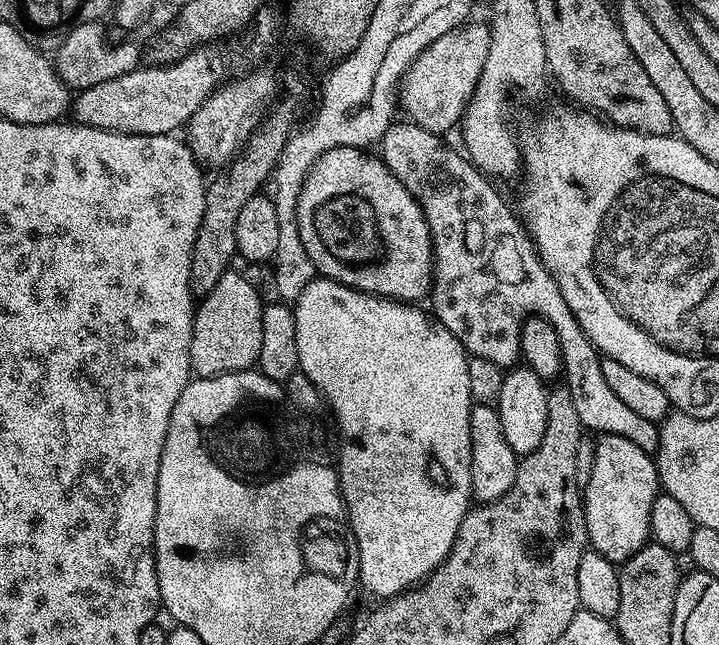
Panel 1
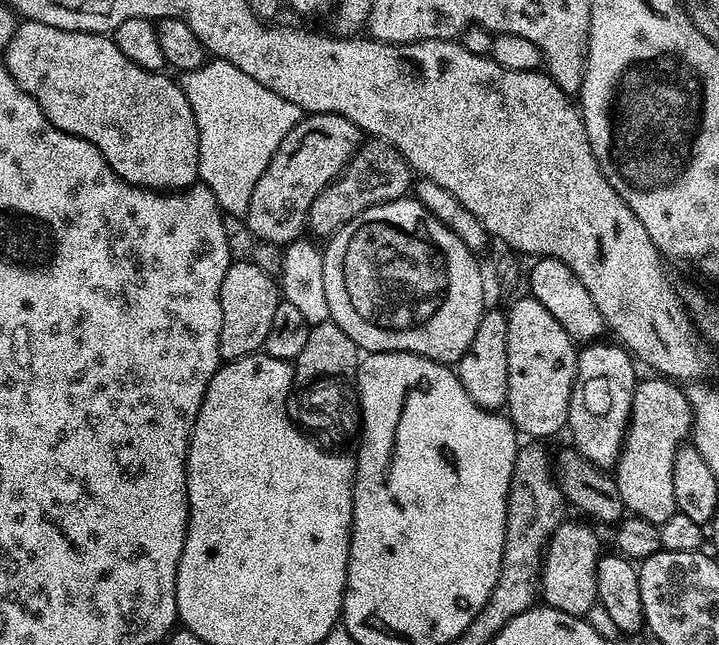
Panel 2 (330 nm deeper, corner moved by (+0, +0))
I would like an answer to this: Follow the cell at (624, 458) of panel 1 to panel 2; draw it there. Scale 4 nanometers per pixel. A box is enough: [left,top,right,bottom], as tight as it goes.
[566,342,638,470]

